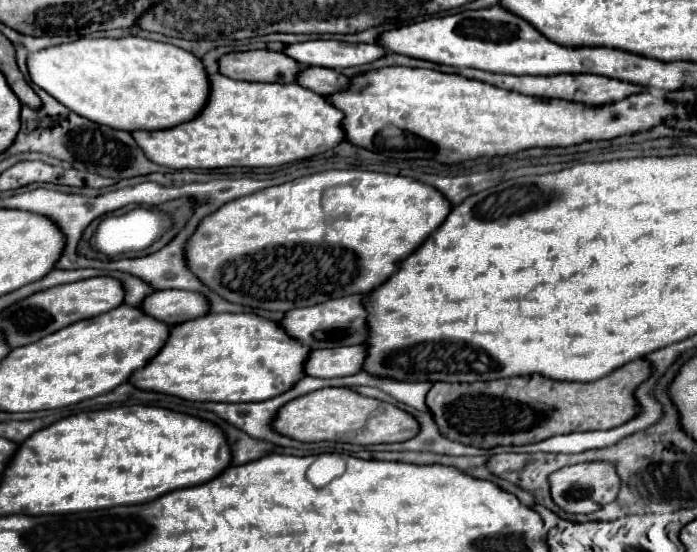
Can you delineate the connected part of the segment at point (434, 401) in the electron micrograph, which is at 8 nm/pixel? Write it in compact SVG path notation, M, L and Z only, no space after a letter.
M637 359L593 383L555 381L543 375L505 377L477 383L435 383L427 395L427 407L441 435L451 441L489 449L497 445L527 445L553 435L619 427L641 411L635 389L647 381L653 365Z

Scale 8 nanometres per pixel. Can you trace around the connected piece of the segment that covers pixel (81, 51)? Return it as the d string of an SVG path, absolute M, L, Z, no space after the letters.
M132 35L97 39L81 36L71 43L35 51L27 57L27 71L35 85L55 97L61 105L77 111L77 115L85 115L85 119L93 119L95 123L105 123L109 127L121 127L123 131L155 131L185 123L185 119L193 119L193 115L197 115L197 107L201 107L201 103L205 103L205 95L209 95L209 83L205 83L207 73L201 59L175 45Z

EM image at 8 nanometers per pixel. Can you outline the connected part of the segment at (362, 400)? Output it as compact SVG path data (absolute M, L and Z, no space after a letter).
M335 387L335 389L319 389L315 393L303 395L293 403L287 403L273 421L273 427L297 441L345 441L357 445L373 445L373 443L395 443L413 439L421 425L417 417L411 413L373 397L365 397L353 389Z

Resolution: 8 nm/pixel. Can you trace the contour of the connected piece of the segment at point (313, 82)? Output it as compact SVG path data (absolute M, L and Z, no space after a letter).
M305 67L297 75L297 83L309 91L315 91L317 95L333 95L337 91L343 91L349 87L349 79L333 69L323 69L323 67Z

